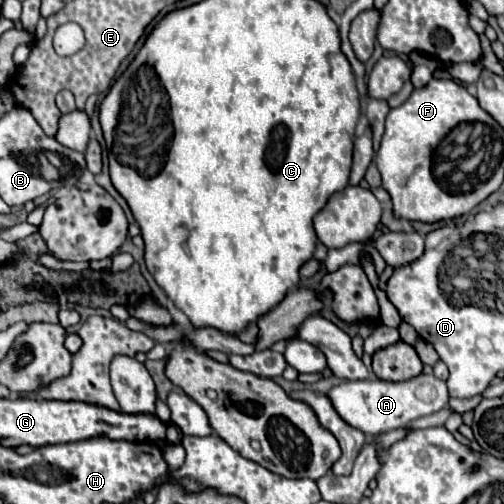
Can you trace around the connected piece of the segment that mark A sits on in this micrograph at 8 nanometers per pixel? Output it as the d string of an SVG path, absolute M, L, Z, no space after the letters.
M419 375L403 382L383 381L378 378L374 381L369 378L346 380L329 391L329 399L343 421L361 429L367 435L373 435L399 429L417 417L441 411L449 401L449 393L445 381L437 379L435 375Z

